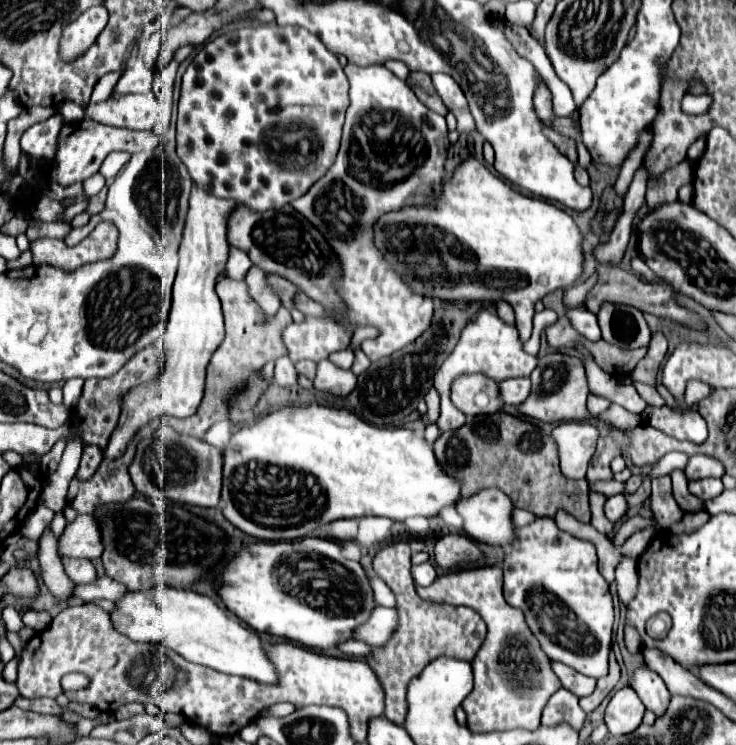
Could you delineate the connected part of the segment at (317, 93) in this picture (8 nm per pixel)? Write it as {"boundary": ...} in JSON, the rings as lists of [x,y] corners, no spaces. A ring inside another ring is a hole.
{"boundary":[[[247,22],[241,28],[231,28],[225,34],[209,40],[195,54],[187,72],[183,74],[179,118],[177,118],[177,156],[187,166],[193,182],[219,198],[231,198],[239,204],[247,204],[253,210],[281,208],[291,200],[303,196],[335,162],[345,110],[349,106],[349,82],[339,64],[339,58],[307,28],[279,26]],[[287,120],[311,120],[315,132],[319,132],[319,156],[311,160],[311,168],[303,172],[283,172],[279,164],[267,160],[263,152],[263,132],[271,124],[287,124]]]}

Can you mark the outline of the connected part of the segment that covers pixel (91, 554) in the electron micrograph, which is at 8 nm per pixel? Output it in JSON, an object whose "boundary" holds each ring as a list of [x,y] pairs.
{"boundary":[[[77,516],[73,524],[65,528],[65,532],[59,538],[59,552],[69,558],[87,558],[95,560],[103,554],[103,536],[99,536],[99,524],[95,524],[93,516]]]}

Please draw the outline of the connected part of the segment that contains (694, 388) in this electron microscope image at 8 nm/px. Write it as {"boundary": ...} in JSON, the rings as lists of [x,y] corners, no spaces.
{"boundary":[[[689,382],[687,386],[687,404],[695,404],[695,402],[701,402],[703,398],[707,398],[707,394],[711,394],[711,386],[703,384],[703,382]]]}

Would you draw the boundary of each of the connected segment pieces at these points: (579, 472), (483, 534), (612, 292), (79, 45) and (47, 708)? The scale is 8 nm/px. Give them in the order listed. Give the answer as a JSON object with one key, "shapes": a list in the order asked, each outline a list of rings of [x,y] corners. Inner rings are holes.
{"shapes":[[[[571,420],[561,422],[551,432],[551,436],[559,444],[559,460],[563,474],[575,480],[585,478],[599,438],[599,428],[587,420]]],[[[497,488],[481,490],[471,498],[457,502],[457,512],[465,518],[467,536],[491,546],[511,544],[515,540],[513,500]]],[[[603,264],[603,266],[599,266],[599,282],[597,282],[595,288],[589,292],[585,306],[587,306],[587,310],[591,310],[591,312],[597,314],[599,308],[601,308],[605,302],[611,302],[611,304],[627,304],[627,306],[639,308],[641,312],[649,312],[649,314],[655,314],[655,316],[659,316],[659,318],[669,318],[669,320],[673,320],[673,322],[677,322],[677,324],[683,324],[683,326],[691,328],[691,330],[699,330],[699,332],[709,330],[709,326],[707,326],[707,322],[705,322],[705,318],[703,318],[701,314],[697,314],[695,310],[691,310],[691,308],[679,304],[677,294],[679,294],[679,292],[677,292],[671,284],[667,284],[667,282],[657,282],[657,284],[641,282],[641,280],[639,280],[637,276],[633,276],[631,272],[625,272],[625,270],[621,270],[621,268],[611,268],[611,266]]],[[[93,6],[87,12],[83,12],[75,22],[71,22],[63,30],[61,38],[61,56],[63,60],[73,60],[79,54],[83,54],[93,40],[99,36],[99,32],[107,24],[107,8]]],[[[17,698],[15,706],[23,708],[23,710],[33,710],[39,714],[63,714],[63,708],[53,698],[37,698],[37,700]]]]}

